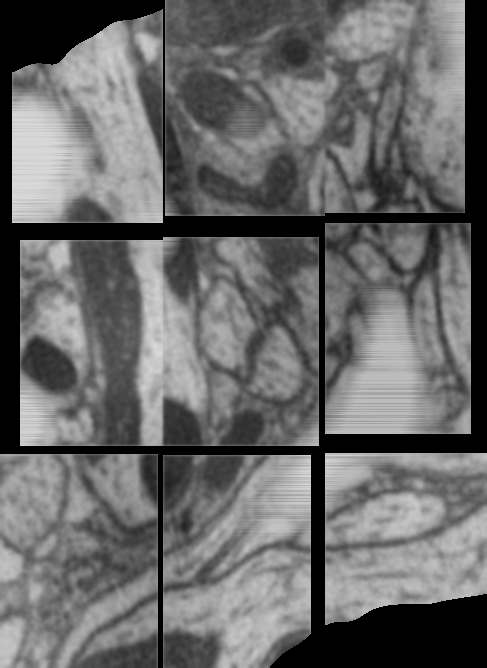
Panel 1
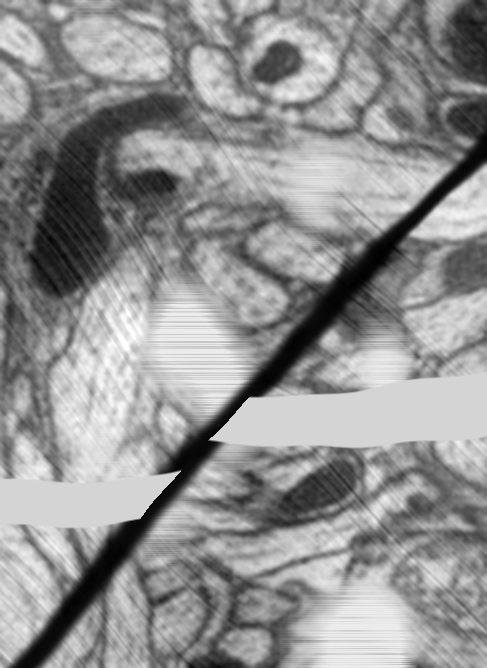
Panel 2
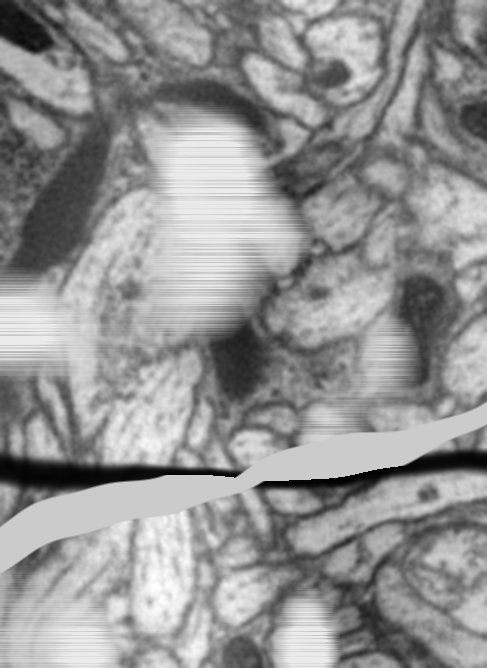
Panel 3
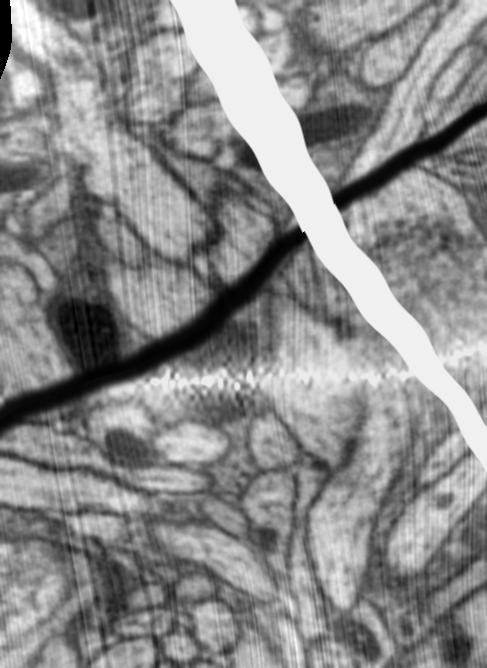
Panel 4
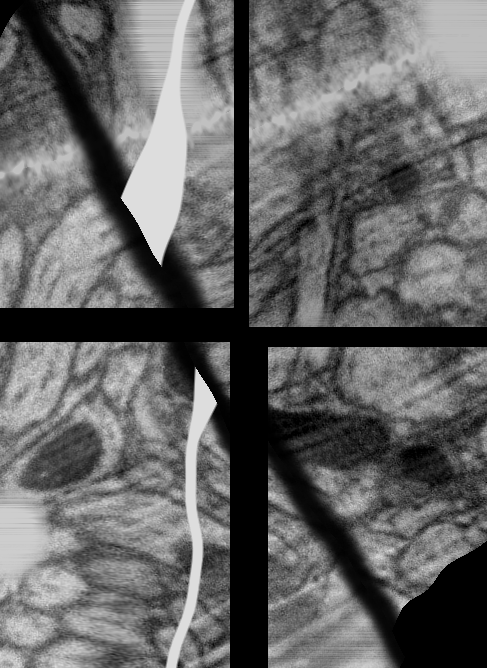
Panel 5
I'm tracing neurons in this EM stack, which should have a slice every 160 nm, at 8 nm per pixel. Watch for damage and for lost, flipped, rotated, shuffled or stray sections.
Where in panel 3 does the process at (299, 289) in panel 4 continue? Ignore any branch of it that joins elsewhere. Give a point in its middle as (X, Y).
(140, 444)

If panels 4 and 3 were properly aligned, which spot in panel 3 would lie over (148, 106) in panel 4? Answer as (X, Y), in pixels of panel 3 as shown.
(380, 73)

